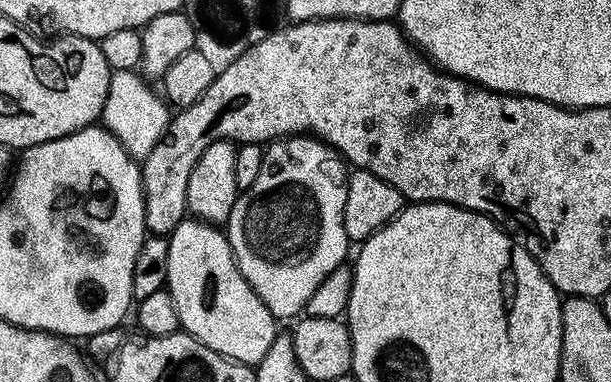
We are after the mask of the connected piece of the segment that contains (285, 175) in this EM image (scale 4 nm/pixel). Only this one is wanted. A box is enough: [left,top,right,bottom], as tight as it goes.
[224,134,348,320]

